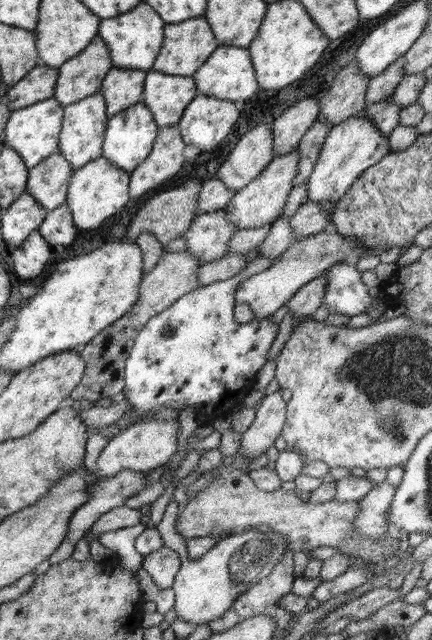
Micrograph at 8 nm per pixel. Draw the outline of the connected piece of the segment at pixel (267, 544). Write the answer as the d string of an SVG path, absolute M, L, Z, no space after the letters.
M172 499L156 527L164 547L175 550L181 560L181 567L175 576L172 589L177 618L185 622L207 624L215 618L222 617L240 594L247 592L273 571L276 564L283 559L286 549L289 548L286 538L281 533L275 532L270 526L261 525L249 531L217 537L213 548L210 548L197 561L191 561L187 554L186 541L175 528L179 512L178 502Z

